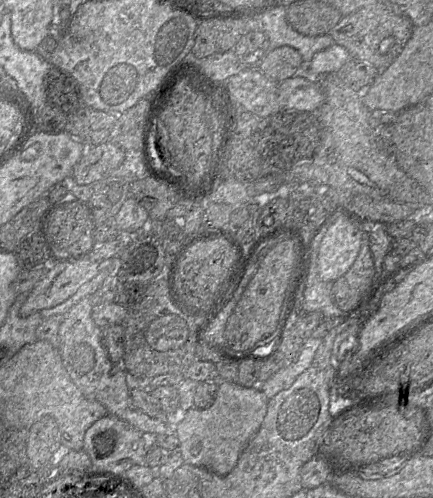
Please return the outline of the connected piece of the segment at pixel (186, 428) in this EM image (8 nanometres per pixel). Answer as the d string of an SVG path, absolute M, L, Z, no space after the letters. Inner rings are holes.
M219 381L215 399L209 407L195 407L173 418L173 432L179 440L179 452L186 464L205 468L216 475L225 476L236 466L240 454L258 432L266 415L267 397L259 387L244 387L236 381Z

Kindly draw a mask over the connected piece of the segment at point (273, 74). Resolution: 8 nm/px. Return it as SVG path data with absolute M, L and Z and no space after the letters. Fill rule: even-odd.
M281 46L264 55L258 69L268 78L282 82L303 71L304 62L296 49Z

